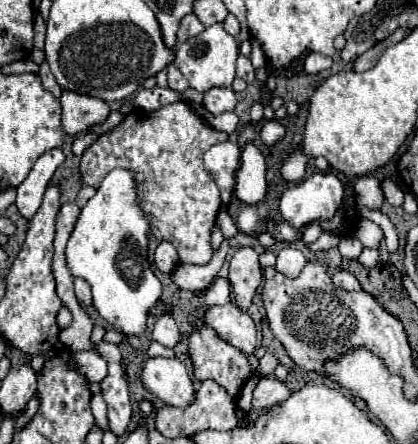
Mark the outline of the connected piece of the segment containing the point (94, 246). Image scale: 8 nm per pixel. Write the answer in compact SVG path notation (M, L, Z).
M116 168L112 170L104 180L102 186L96 190L96 196L88 200L88 204L82 208L78 222L70 234L70 240L66 244L64 256L68 270L76 276L86 280L92 286L92 296L94 296L94 308L98 314L112 324L118 332L124 336L136 336L142 338L146 332L146 320L150 316L150 310L162 296L162 284L154 276L146 250L148 250L148 222L136 204L136 182L134 182L134 172Z

